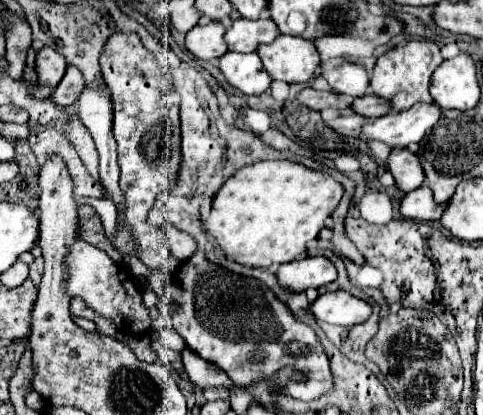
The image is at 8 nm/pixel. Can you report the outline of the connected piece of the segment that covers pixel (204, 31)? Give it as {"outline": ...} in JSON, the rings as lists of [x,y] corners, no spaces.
{"outline":[[[205,23],[193,27],[185,35],[185,47],[201,61],[211,61],[227,53],[227,45],[223,43],[223,23]]]}

